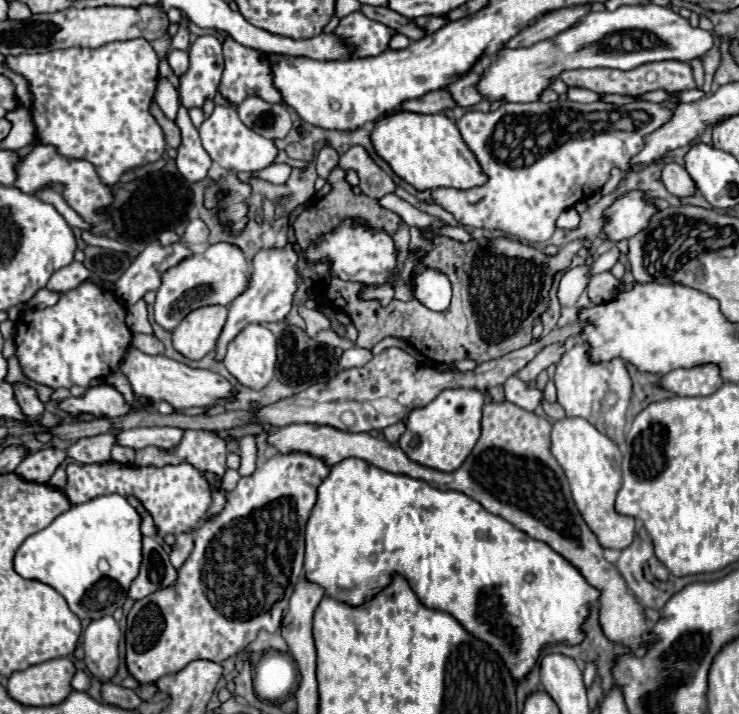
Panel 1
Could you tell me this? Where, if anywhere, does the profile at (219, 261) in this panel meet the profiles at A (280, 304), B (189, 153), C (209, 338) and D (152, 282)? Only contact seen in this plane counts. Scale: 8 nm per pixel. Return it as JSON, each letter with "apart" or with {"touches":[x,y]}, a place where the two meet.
{"A":{"touches":[246,287]},"B":"apart","C":{"touches":[196,309]},"D":{"touches":[173,267]}}

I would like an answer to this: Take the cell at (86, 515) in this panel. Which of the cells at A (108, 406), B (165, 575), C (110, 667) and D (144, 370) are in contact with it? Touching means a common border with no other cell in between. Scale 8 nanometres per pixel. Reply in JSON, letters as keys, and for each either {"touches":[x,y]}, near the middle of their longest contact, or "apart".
{"A":"apart","B":{"touches":[139,566]},"C":{"touches":[101,616]},"D":"apart"}

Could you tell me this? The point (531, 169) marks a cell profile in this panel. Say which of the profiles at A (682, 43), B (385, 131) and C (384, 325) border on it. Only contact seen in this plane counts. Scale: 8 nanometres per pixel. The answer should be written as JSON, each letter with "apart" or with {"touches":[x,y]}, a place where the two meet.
{"A":{"touches":[521,103]},"B":{"touches":[474,158]},"C":{"touches":[518,239]}}

